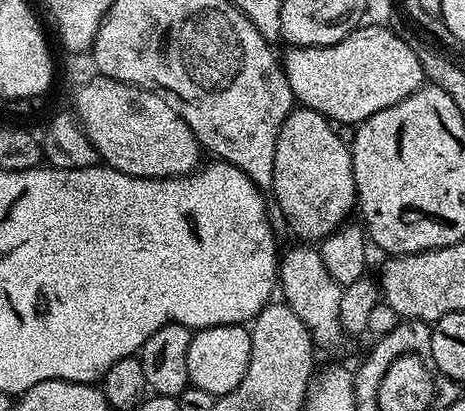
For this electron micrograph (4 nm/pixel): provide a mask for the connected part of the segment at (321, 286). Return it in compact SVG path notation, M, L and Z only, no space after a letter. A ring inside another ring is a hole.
M297 245L289 252L282 254L279 259L279 291L283 294L284 302L307 325L314 344L318 348L329 347L343 339L341 322L339 321L339 297L341 284L323 269L323 257L320 250L313 245Z

